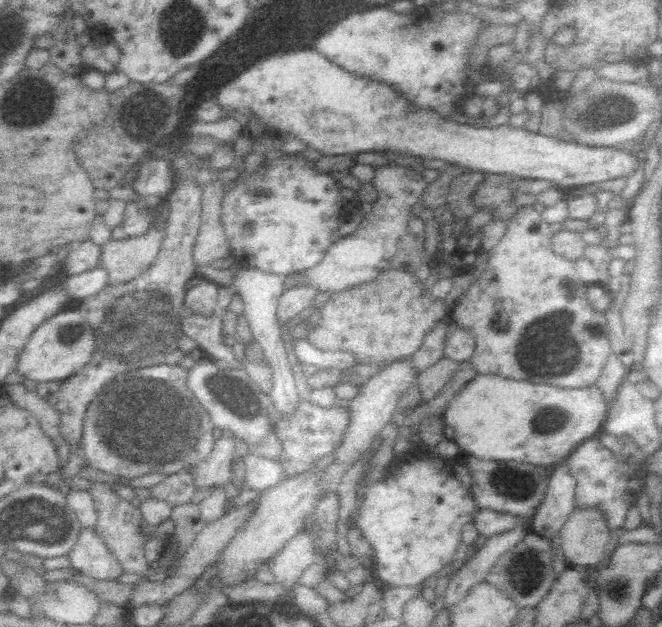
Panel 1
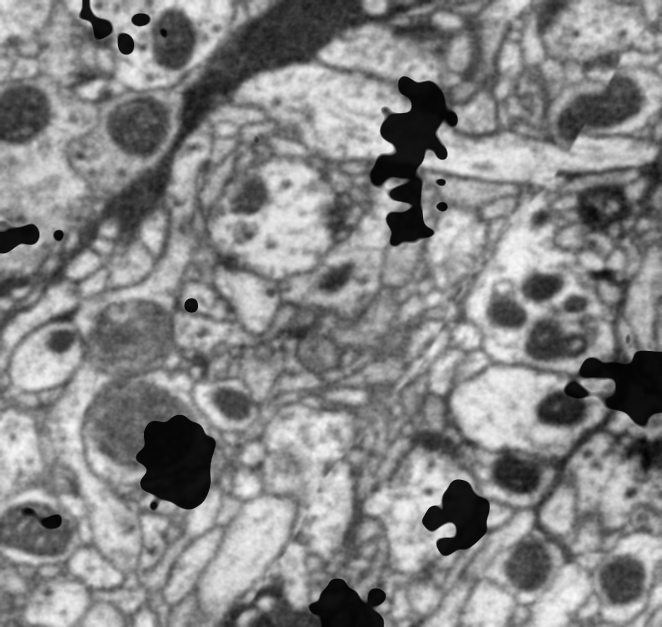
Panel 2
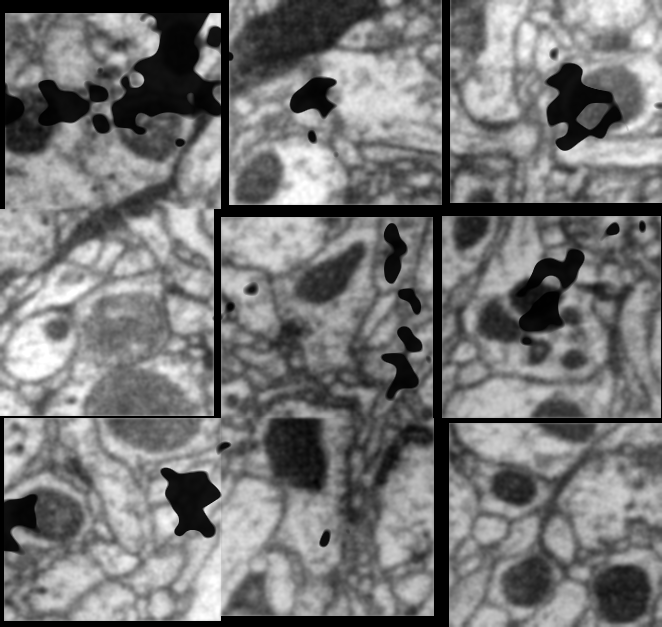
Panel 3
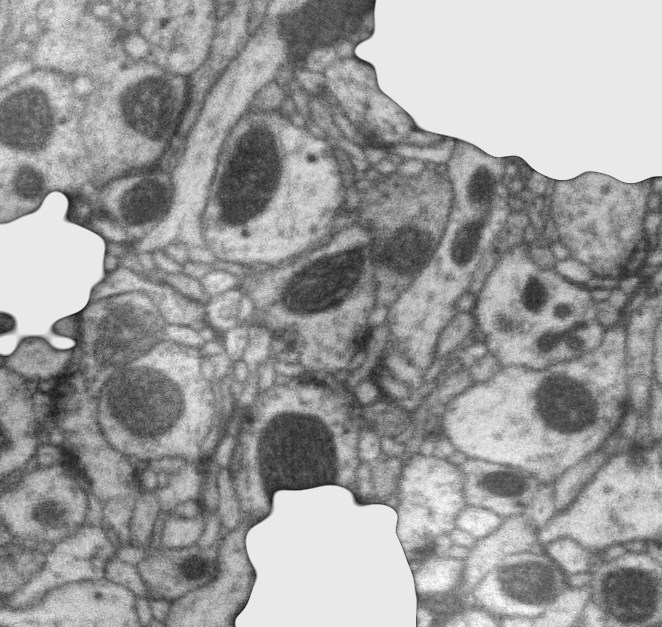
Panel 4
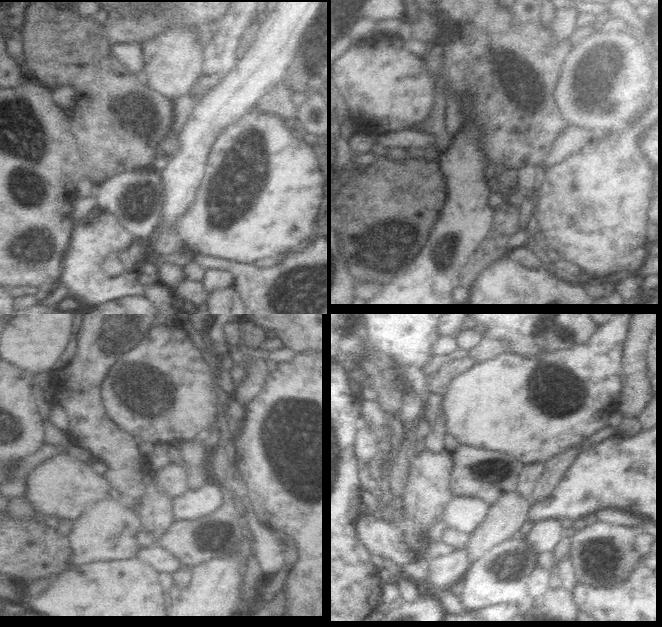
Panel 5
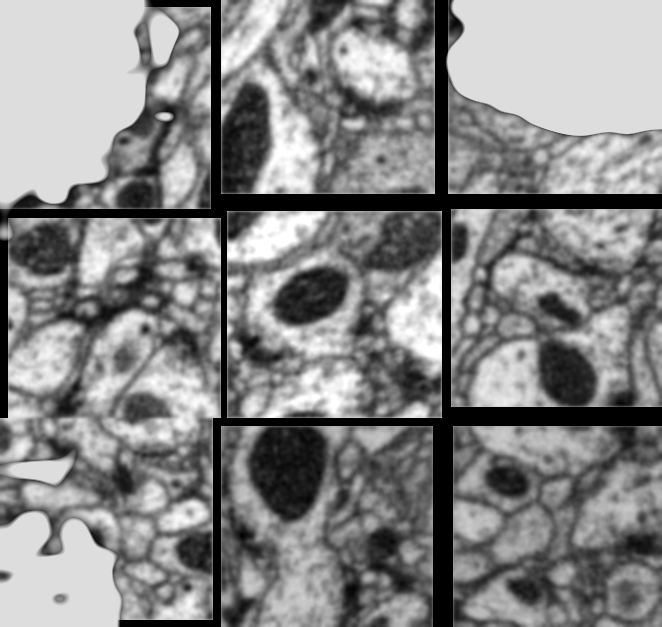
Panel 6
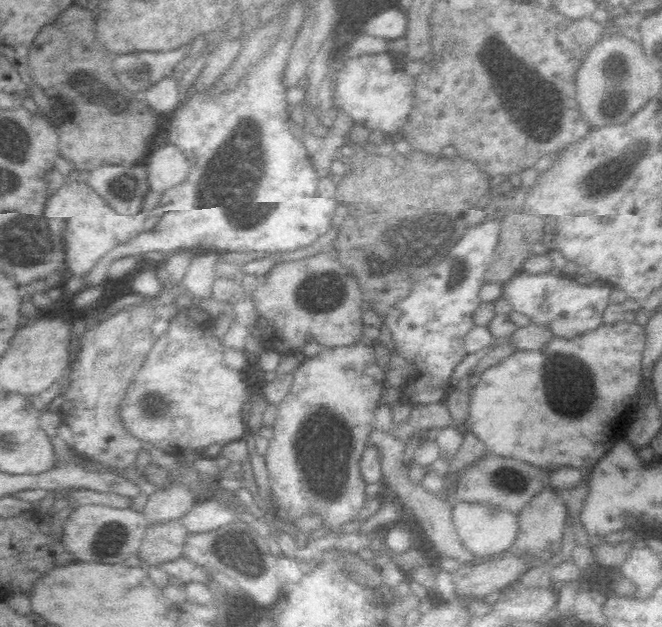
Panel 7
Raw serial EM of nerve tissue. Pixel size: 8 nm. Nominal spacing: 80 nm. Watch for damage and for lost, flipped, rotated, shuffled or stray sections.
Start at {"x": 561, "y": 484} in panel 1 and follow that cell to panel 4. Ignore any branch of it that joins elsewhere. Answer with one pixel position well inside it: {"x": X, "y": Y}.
{"x": 570, "y": 558}

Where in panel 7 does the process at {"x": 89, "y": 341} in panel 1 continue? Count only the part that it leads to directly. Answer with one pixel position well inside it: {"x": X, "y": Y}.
{"x": 34, "y": 358}

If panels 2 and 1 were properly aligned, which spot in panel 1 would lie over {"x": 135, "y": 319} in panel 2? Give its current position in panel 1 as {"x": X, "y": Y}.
{"x": 141, "y": 310}

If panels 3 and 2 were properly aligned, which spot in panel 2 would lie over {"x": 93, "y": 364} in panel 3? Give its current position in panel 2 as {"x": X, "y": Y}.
{"x": 94, "y": 375}

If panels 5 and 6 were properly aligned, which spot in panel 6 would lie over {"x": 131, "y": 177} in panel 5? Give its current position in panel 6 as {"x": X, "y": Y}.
{"x": 130, "y": 181}

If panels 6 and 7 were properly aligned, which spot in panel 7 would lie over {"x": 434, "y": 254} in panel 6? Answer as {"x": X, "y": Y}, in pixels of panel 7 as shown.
{"x": 438, "y": 264}

